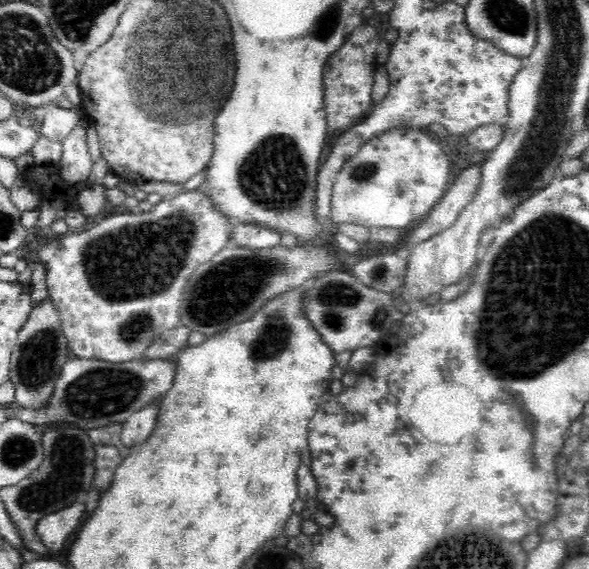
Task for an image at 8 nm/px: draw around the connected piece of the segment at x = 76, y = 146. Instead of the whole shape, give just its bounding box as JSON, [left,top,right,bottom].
[60,124,93,186]

